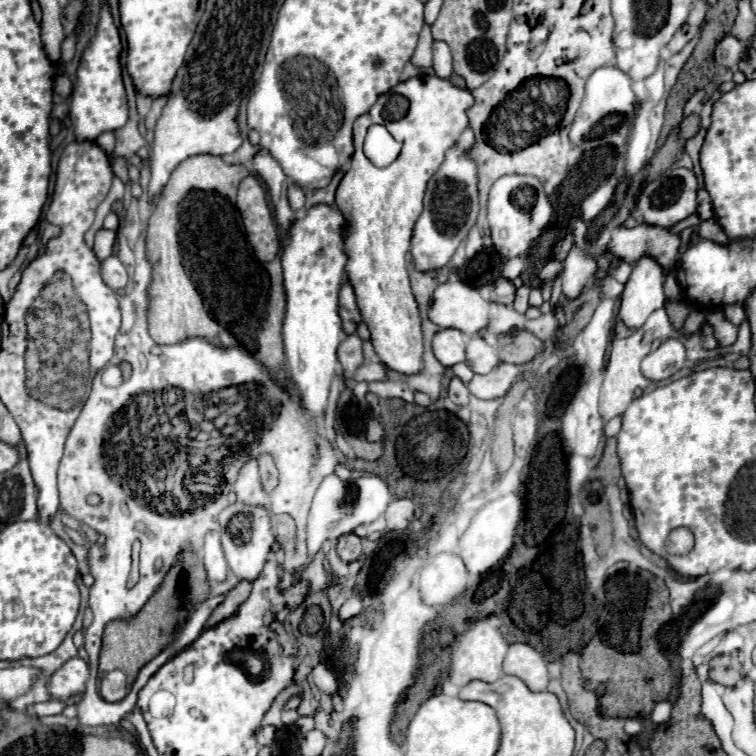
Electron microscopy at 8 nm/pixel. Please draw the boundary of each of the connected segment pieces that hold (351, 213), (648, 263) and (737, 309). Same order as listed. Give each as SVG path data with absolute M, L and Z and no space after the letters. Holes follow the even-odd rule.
M420 75L398 83L394 93L404 95L410 101L404 119L388 121L382 117L382 109L388 101L386 95L380 97L368 113L356 119L352 165L338 185L336 205L348 221L344 231L348 253L346 271L362 317L370 329L374 351L388 369L414 375L424 371L424 333L418 303L412 295L406 271L406 253L410 249L412 227L422 213L426 181L438 171L444 153L456 145L462 131L468 127L466 113L474 99L468 89L460 89L436 75ZM372 125L384 125L390 135L402 135L404 139L396 161L382 169L372 165L372 161L362 153L366 131Z
M642 255L624 287L618 317L632 329L644 325L648 315L664 307L664 269L650 255Z
M736 303L726 305L726 307L724 307L724 315L726 315L726 319L732 321L734 325L740 325L740 323L746 319L746 317L744 317L744 309L742 309L740 305L736 305Z

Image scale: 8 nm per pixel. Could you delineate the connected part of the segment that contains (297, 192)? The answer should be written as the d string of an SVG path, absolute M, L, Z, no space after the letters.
M292 183L292 187L288 189L288 201L290 201L290 207L292 207L294 211L302 209L302 207L304 207L304 191L302 191L302 187L296 187L296 185Z

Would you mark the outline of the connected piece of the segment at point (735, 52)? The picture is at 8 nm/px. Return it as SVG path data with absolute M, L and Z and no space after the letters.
M728 35L716 45L716 63L728 69L736 69L742 51L744 51L744 45L736 37Z

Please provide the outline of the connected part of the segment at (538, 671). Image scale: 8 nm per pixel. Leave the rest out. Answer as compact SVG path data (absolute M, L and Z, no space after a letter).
M526 643L510 645L504 659L504 673L520 677L530 691L544 691L550 681L544 657Z

